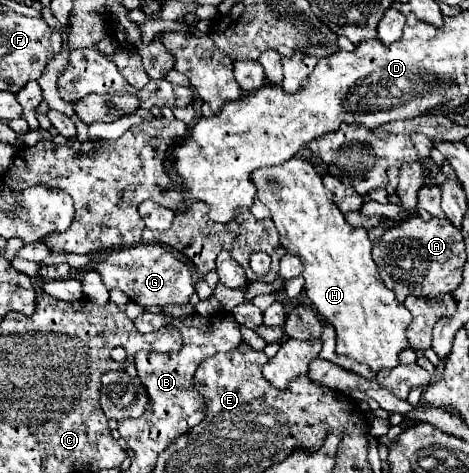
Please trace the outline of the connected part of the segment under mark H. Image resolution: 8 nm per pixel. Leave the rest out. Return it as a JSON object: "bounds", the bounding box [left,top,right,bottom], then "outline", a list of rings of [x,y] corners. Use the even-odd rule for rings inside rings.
{"bounds":[252,158,412,374],"outline":[[[292,158],[292,160],[284,162],[282,166],[276,166],[276,168],[258,168],[258,170],[252,174],[252,182],[254,182],[256,188],[258,188],[258,198],[260,198],[260,202],[262,202],[262,204],[270,210],[270,214],[272,214],[272,220],[274,220],[278,232],[280,232],[280,242],[282,242],[282,246],[284,246],[290,254],[298,256],[298,258],[302,260],[302,264],[304,264],[304,274],[302,274],[302,276],[304,276],[304,280],[306,280],[306,284],[304,284],[306,296],[308,296],[310,302],[314,304],[316,312],[318,312],[326,322],[330,322],[330,324],[334,326],[334,330],[336,330],[336,354],[338,354],[338,356],[350,356],[350,358],[354,358],[356,362],[366,364],[374,374],[378,374],[382,368],[394,368],[394,366],[398,366],[398,354],[400,354],[404,348],[408,348],[406,328],[408,328],[408,324],[412,322],[412,314],[408,312],[408,308],[406,308],[402,302],[396,300],[394,290],[388,290],[388,288],[384,286],[384,282],[382,282],[382,278],[380,278],[380,274],[378,274],[376,262],[374,262],[374,258],[372,258],[372,242],[370,242],[368,234],[366,234],[362,228],[352,228],[352,226],[344,220],[344,214],[338,210],[338,206],[336,206],[334,196],[330,194],[330,190],[322,184],[322,178],[320,178],[320,174],[316,172],[316,168],[312,166],[312,162],[308,162],[308,160],[304,160],[304,158]]]}

